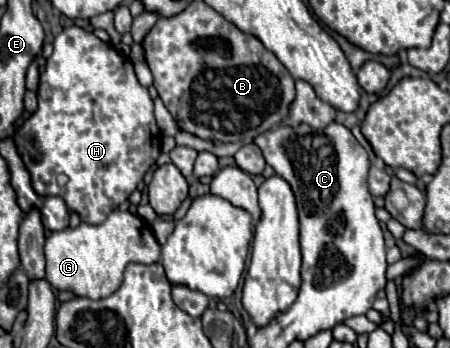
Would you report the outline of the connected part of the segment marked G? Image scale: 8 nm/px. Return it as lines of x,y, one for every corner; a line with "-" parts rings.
112,211
102,225
80,223
76,229
64,229
52,233
44,245
46,253
46,281
58,289
70,289
78,297
102,299
112,295
120,283
126,265
132,263
156,263
160,261
160,245
152,233
152,227
138,215

